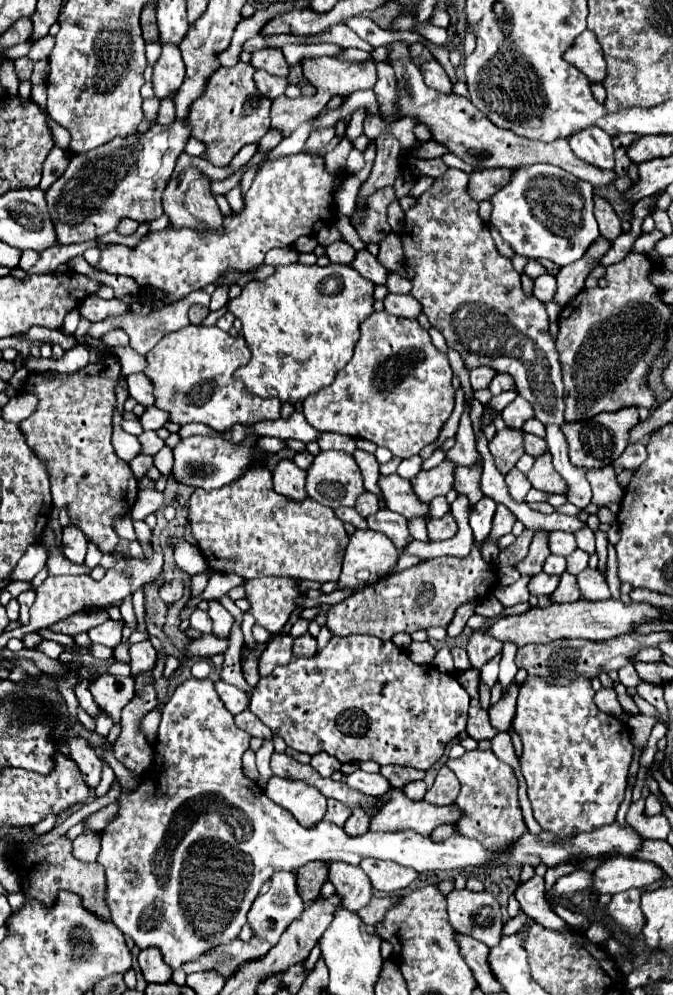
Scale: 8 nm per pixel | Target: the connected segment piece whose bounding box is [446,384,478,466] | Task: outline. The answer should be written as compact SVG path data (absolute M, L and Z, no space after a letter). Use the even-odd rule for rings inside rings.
M470 384L462 386L466 402L464 402L464 414L460 418L460 428L456 434L456 446L452 450L446 452L446 460L454 462L456 466L470 466L476 462L478 454L476 454L476 442L468 436L474 434L472 430L472 420L470 420L470 410L472 410L472 396L474 392L470 390Z

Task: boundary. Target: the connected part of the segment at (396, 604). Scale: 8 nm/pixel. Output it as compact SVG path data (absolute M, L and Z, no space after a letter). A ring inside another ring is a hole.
M474 542L470 554L464 558L440 556L422 560L404 572L390 574L372 586L356 590L344 602L330 606L326 626L334 636L370 634L382 640L390 640L396 632L414 634L428 626L446 628L462 604L478 604L498 588L498 568L494 562L482 558L482 546L484 542Z

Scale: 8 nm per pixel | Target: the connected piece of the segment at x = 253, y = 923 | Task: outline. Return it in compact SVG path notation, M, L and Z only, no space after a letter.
M276 872L272 886L264 896L258 896L248 912L248 924L254 936L264 938L272 946L280 942L290 922L300 918L304 902L296 890L296 876L292 872Z

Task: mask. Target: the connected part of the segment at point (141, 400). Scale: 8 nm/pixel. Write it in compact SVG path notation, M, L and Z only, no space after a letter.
M130 374L126 378L128 382L128 394L142 406L154 406L156 398L152 394L152 384L148 384L148 378L144 374Z

